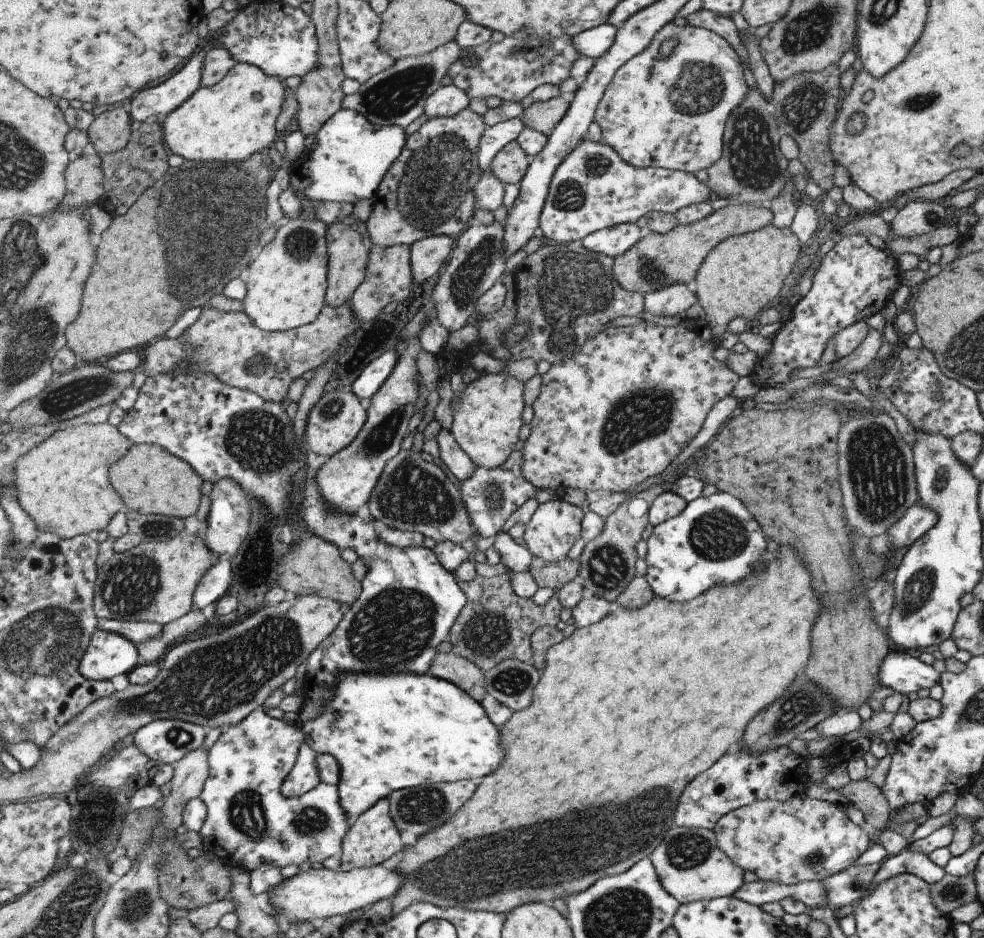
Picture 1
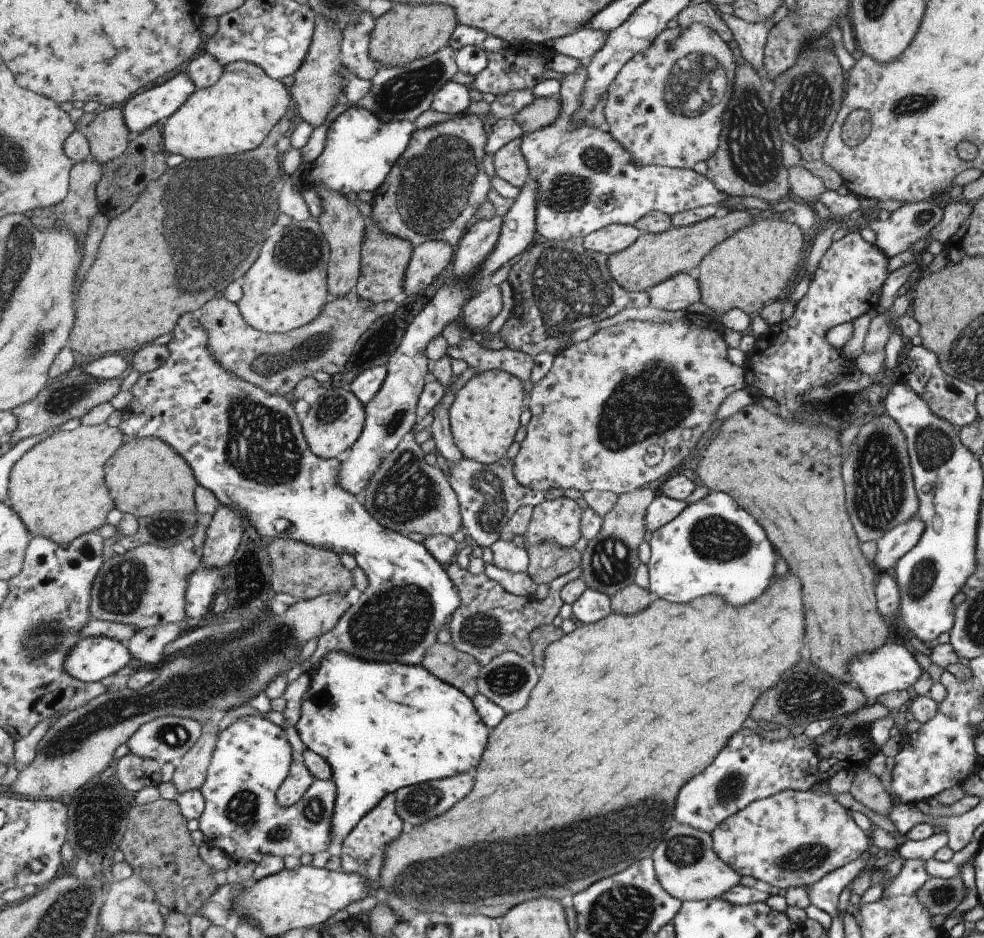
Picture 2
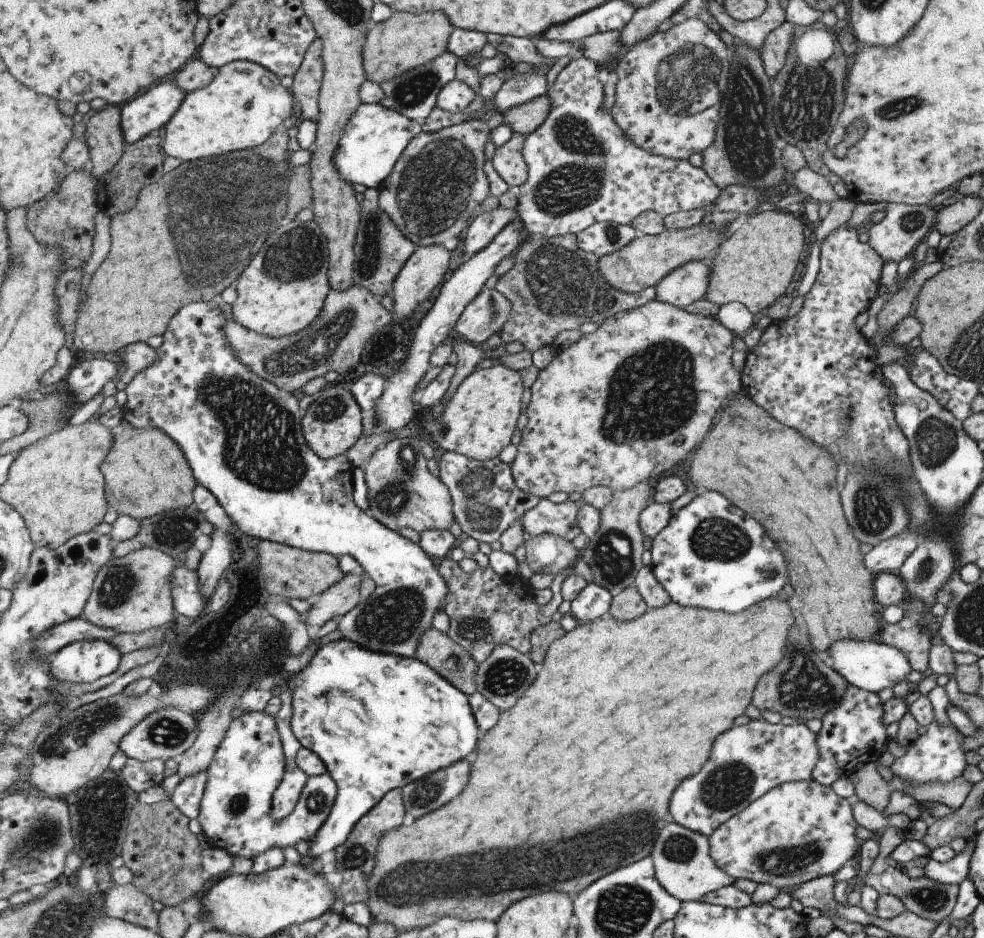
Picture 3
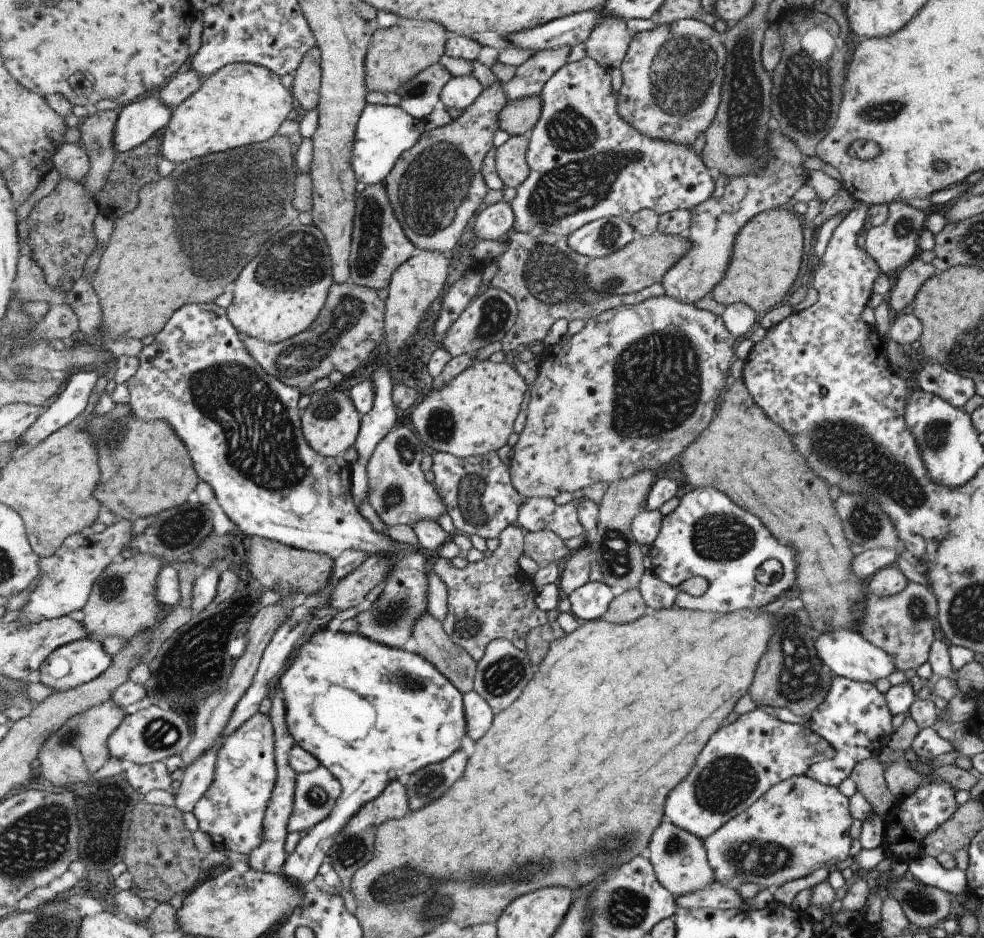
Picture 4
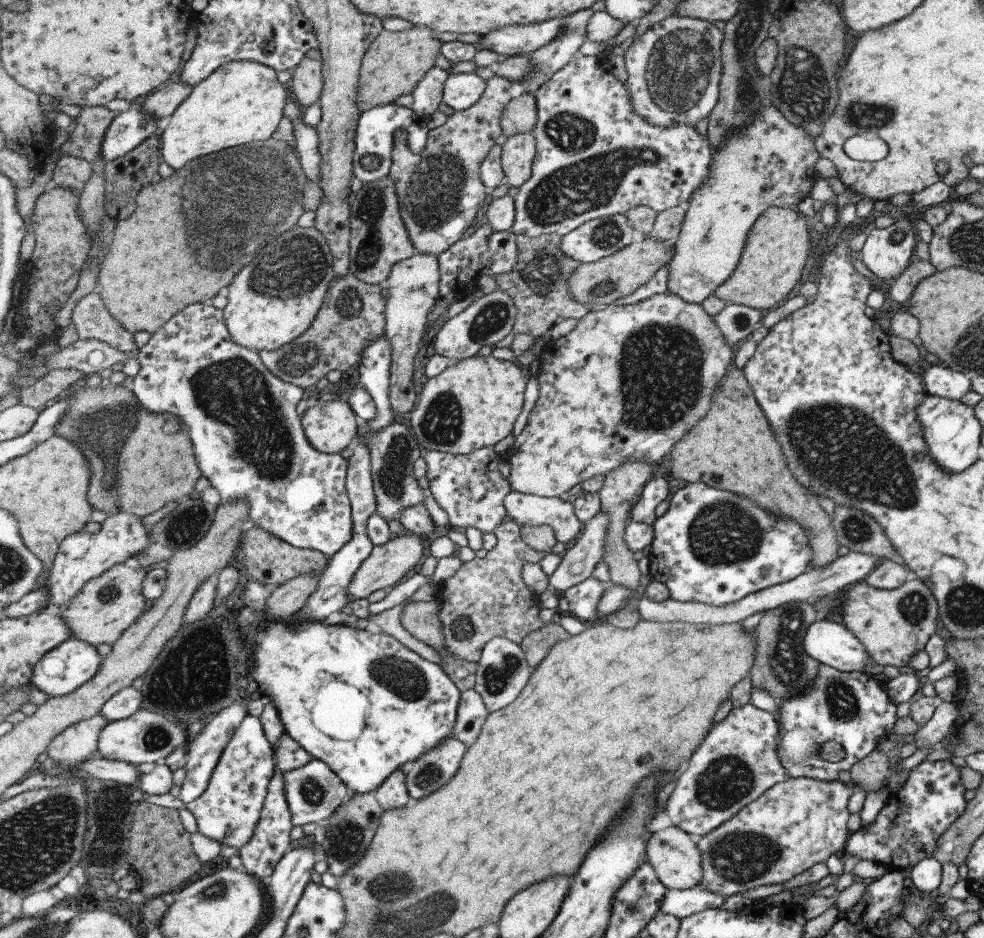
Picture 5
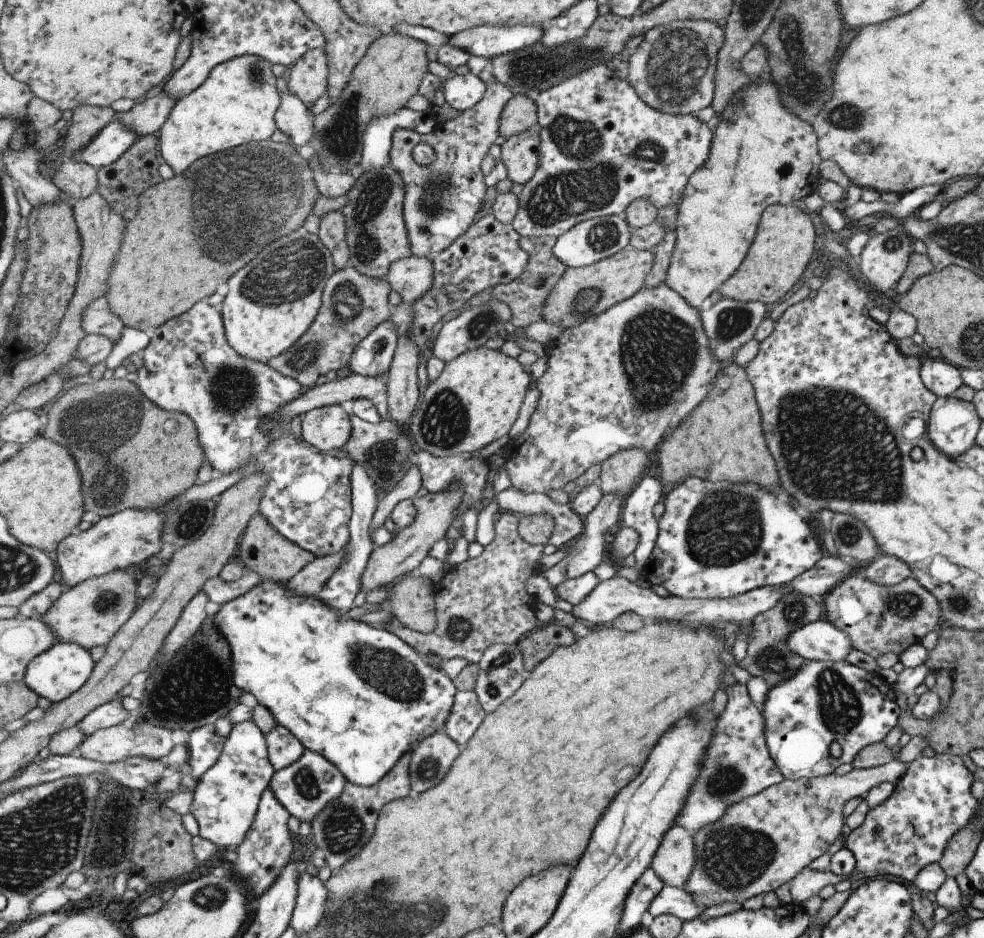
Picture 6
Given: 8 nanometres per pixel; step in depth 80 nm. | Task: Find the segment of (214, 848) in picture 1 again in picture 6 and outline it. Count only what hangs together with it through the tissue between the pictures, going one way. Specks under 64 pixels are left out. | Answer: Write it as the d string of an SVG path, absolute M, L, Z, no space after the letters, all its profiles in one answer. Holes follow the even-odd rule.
M250 719L235 725L219 760L202 774L194 792L191 813L198 822L199 834L220 848L236 849L241 845L275 771L266 736L258 724ZM305 749L304 755L296 763L277 772L279 788L277 798L285 804L285 808L299 821L313 822L322 813L325 806L338 800L346 790L348 778L335 766L331 759L311 749Z

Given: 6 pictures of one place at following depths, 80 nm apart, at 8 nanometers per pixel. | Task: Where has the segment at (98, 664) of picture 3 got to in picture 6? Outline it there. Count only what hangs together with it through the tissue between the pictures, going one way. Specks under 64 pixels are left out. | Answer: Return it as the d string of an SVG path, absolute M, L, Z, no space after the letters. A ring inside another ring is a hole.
M55 643L49 650L36 656L30 663L23 681L39 696L51 703L60 703L77 692L90 680L97 663L91 652L79 643Z

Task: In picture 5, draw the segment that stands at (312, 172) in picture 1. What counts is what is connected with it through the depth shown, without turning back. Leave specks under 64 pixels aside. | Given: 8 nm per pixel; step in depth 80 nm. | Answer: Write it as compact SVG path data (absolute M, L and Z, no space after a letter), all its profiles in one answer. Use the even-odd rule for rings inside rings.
M396 105L375 106L371 110L365 110L360 116L357 148L355 151L355 175L359 181L363 183L375 182L390 175L393 164L393 156L395 156L395 146L397 146L397 134L405 134L405 142L409 144L409 148L419 154L425 150L429 137L428 117L419 116L411 110L411 107L403 107Z

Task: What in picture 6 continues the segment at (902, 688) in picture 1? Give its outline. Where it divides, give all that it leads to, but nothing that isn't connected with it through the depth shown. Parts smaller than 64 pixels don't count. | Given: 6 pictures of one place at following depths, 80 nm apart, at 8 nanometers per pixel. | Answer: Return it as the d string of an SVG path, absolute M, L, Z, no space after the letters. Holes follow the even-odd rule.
M822 617L788 632L784 644L806 661L846 661L845 654L852 648L845 634Z

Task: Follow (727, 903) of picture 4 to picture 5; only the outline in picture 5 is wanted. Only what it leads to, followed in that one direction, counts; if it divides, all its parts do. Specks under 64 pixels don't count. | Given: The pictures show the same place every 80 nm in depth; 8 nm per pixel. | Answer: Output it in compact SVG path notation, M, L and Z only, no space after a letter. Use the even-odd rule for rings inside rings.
M699 886L690 889L666 889L662 903L659 903L659 913L671 915L681 920L709 909L717 909L727 897L708 893Z

